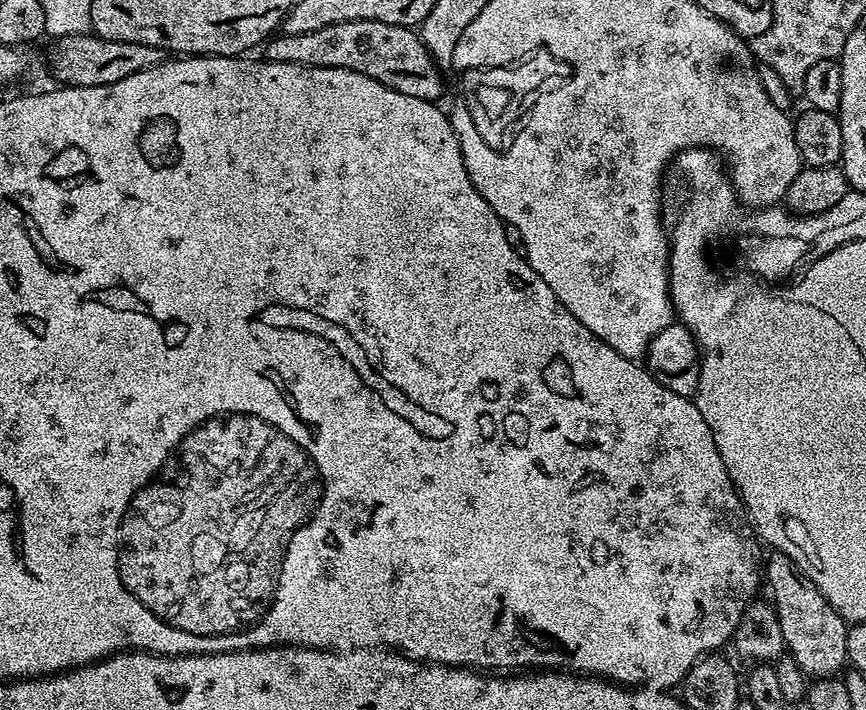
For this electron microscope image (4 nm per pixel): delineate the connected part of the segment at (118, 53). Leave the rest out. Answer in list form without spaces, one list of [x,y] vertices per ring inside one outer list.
[[[95,34],[82,36],[61,36],[52,48],[52,72],[60,79],[61,85],[69,88],[89,88],[90,86],[106,86],[114,82],[122,82],[122,78],[130,78],[130,74],[138,74],[147,68],[163,64],[170,54],[164,48],[146,46],[142,42],[118,42],[107,40]]]

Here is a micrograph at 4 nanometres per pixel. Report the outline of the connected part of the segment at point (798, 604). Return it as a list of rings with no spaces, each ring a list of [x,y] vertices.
[[[773,551],[768,560],[768,588],[772,591],[770,603],[778,614],[778,622],[782,626],[782,638],[787,655],[796,659],[796,664],[808,675],[808,678],[835,677],[840,667],[848,664],[846,638],[850,627],[849,621],[842,619],[838,610],[826,602],[826,598],[798,571],[792,559],[783,552]]]

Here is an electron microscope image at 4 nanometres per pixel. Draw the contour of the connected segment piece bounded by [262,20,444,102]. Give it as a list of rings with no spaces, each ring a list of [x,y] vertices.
[[[347,20],[322,26],[322,30],[310,30],[310,34],[276,35],[263,45],[265,60],[305,64],[311,68],[349,68],[402,94],[410,94],[410,98],[436,102],[444,92],[441,65],[437,64],[431,50],[424,44],[421,33],[412,28],[377,20]]]

